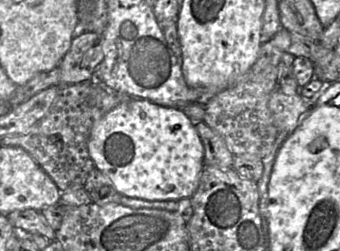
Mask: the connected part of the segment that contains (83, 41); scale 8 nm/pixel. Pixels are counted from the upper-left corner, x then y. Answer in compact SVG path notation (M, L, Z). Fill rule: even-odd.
M93 32L76 34L71 42L69 51L57 66L60 70L60 85L70 85L83 81L90 81L92 74L103 59L104 51L102 34Z

